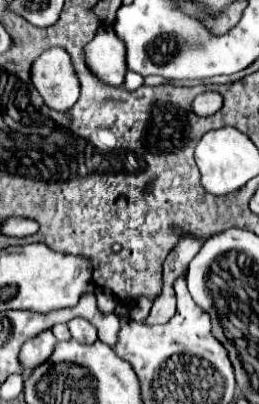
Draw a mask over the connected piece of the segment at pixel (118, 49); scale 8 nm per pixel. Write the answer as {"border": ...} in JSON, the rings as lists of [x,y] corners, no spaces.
{"border":[[[102,26],[96,38],[84,48],[84,58],[88,66],[108,84],[120,86],[126,76],[126,46],[116,38],[110,26]]]}

